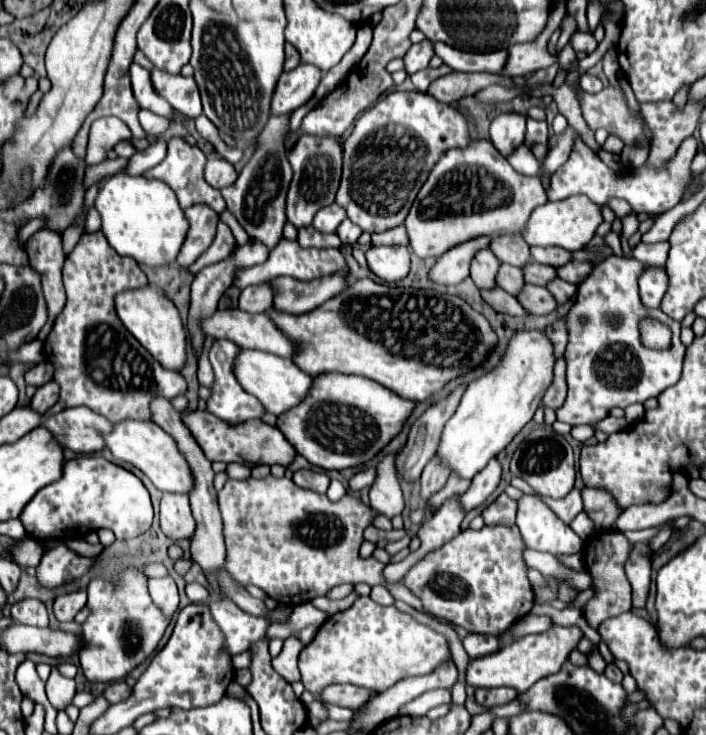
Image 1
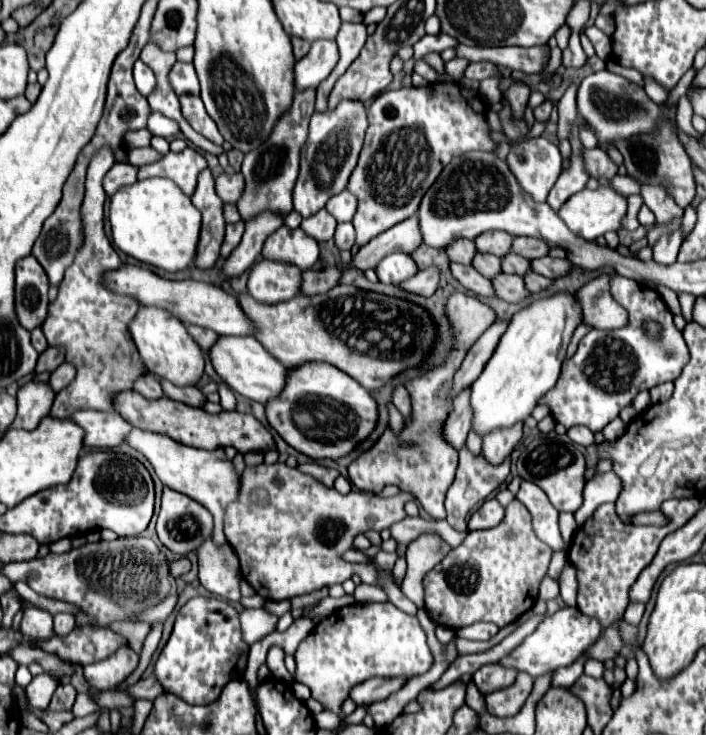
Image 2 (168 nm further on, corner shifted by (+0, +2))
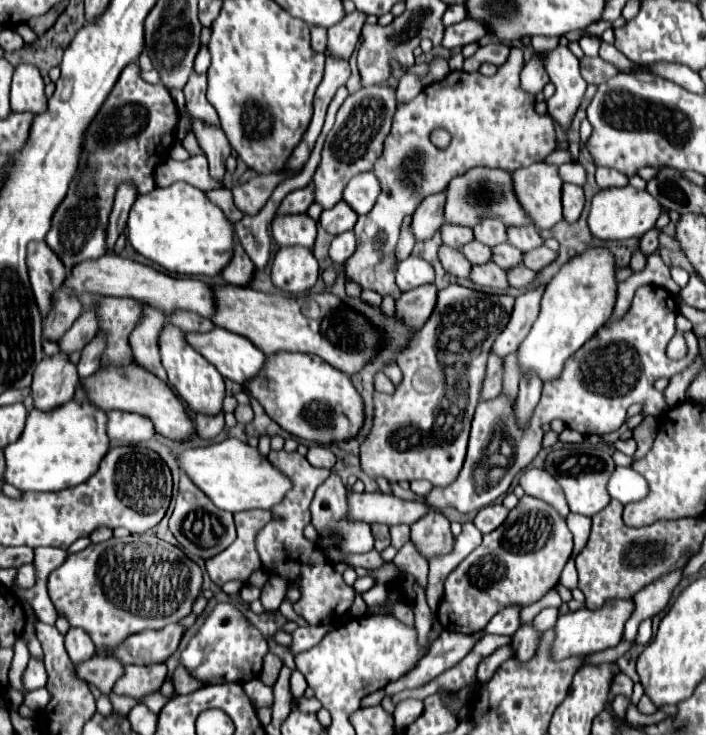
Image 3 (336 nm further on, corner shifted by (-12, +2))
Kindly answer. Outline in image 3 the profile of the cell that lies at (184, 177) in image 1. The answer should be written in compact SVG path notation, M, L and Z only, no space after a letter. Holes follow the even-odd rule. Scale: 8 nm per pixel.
M196 155L196 157L190 157L186 161L164 159L156 167L154 179L156 179L158 187L168 187L170 183L176 183L176 181L186 181L200 191L216 189L216 181L212 181L212 177L208 175L206 155Z

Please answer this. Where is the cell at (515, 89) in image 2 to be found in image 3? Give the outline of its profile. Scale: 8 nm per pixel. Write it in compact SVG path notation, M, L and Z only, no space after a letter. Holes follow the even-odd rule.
M532 57L530 63L526 63L522 73L520 73L520 85L522 85L522 89L526 93L534 95L534 97L544 89L544 85L548 81L550 79L548 79L548 75L546 75L546 71L542 67L542 61L538 57Z

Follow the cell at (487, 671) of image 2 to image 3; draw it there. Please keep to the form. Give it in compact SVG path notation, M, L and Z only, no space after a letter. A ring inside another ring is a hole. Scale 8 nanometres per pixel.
M522 625L514 635L512 635L512 659L520 661L520 663L526 663L534 657L536 653L536 645L538 645L538 635L536 631L532 629L532 625Z

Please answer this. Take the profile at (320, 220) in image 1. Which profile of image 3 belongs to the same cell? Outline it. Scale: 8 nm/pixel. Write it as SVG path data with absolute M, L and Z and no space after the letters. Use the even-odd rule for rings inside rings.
M368 171L368 173L360 173L356 175L348 187L344 189L344 201L358 213L358 215L366 215L370 213L370 209L376 203L376 197L380 193L380 185L376 181L376 177Z

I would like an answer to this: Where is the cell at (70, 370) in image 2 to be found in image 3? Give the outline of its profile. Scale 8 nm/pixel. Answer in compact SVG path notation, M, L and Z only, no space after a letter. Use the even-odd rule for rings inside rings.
M94 337L82 349L82 355L80 355L80 361L78 361L78 377L80 379L86 379L86 377L90 377L98 371L102 351L104 351L104 337Z

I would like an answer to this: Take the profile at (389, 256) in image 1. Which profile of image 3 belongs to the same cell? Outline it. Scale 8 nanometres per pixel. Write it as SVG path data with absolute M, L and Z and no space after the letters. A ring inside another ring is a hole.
M410 255L408 259L398 263L396 283L398 283L400 291L408 291L408 289L420 287L424 283L432 283L432 281L434 281L434 269L422 257Z

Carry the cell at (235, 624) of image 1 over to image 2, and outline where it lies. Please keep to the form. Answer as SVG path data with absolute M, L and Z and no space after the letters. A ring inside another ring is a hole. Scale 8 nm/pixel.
M244 609L240 613L240 623L242 623L244 641L248 645L252 645L258 639L262 639L264 635L272 633L276 629L278 619L274 615L270 615L270 613L266 613L264 609Z

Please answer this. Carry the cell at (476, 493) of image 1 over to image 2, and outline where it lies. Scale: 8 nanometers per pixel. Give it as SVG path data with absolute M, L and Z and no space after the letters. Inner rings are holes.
M520 421L520 425L514 425L512 429L496 429L496 433L490 433L488 437L484 437L482 453L488 457L490 463L498 465L504 461L504 457L512 453L512 449L522 439L522 427L524 423Z

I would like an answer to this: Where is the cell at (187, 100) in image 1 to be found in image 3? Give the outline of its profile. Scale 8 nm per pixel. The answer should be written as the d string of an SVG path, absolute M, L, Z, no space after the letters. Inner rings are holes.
M202 47L202 49L198 51L198 55L196 55L194 71L196 71L198 75L204 75L204 73L208 71L208 67L210 67L210 53L208 53L206 47Z

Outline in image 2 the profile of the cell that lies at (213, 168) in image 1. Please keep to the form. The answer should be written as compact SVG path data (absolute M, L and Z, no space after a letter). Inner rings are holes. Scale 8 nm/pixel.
M234 173L234 175L220 175L216 177L216 193L224 203L236 203L240 193L244 191L244 175Z

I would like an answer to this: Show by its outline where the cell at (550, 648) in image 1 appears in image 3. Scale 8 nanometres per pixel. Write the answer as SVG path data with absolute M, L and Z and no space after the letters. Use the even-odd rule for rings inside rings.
M608 601L604 609L580 609L580 611L570 611L566 615L558 617L558 623L554 627L554 643L550 649L550 659L552 661L562 661L568 657L582 657L594 651L604 651L610 647L616 647L620 643L624 623L628 619L628 613L632 613L632 601Z

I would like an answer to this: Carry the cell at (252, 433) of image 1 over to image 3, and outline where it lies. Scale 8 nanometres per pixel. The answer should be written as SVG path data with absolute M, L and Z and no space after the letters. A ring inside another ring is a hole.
M136 363L128 367L110 367L108 371L98 371L92 377L84 379L82 385L86 387L86 393L90 393L88 399L102 411L118 409L118 411L140 413L144 417L150 417L156 433L160 433L162 437L174 439L174 441L188 441L192 435L196 435L196 425L186 413L176 393L152 373L140 369L140 365Z

